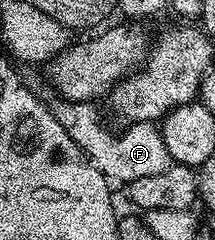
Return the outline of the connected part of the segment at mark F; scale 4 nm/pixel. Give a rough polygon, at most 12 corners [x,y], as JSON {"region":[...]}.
{"region":[[96,102],[51,110],[71,141],[121,185],[174,166],[154,124],[113,135]]}

